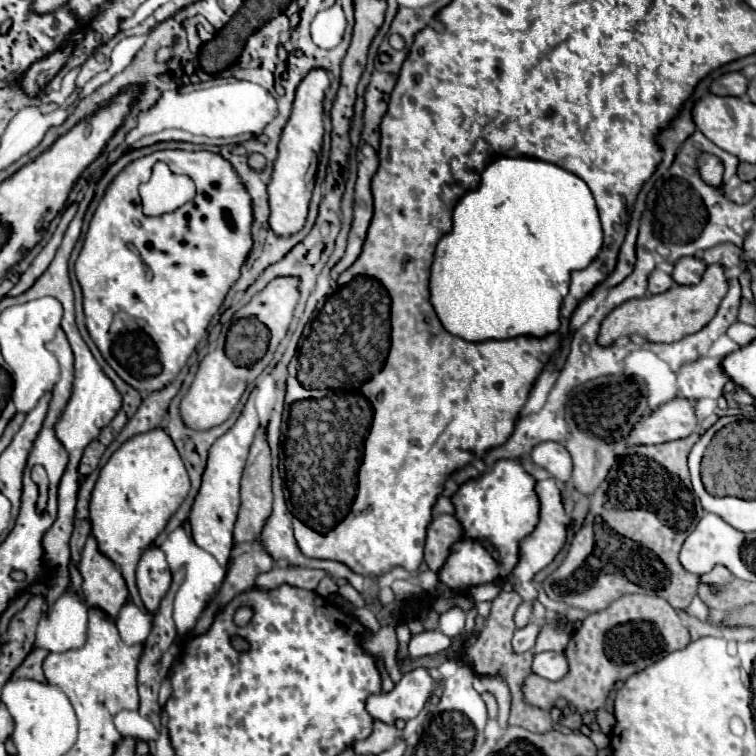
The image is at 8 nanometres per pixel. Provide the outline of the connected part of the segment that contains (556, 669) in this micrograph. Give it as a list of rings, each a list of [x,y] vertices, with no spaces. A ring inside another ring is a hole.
[[[541,652],[535,654],[533,672],[551,682],[557,682],[569,672],[569,662],[563,652]]]

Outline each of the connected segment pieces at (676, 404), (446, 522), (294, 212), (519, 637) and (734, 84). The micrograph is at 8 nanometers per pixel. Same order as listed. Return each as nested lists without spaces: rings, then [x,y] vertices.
[[[675,398],[643,418],[627,436],[629,444],[663,444],[693,434],[697,428],[695,404],[687,398]]]
[[[441,514],[437,516],[429,530],[425,542],[425,562],[433,572],[439,572],[451,554],[451,546],[463,538],[463,528],[455,516]]]
[[[313,68],[299,82],[291,118],[281,132],[279,156],[273,166],[273,178],[267,186],[269,206],[271,206],[269,224],[273,232],[279,236],[289,236],[299,232],[307,218],[307,208],[313,192],[313,182],[315,182],[315,172],[317,172],[317,162],[319,162],[321,142],[323,142],[323,100],[329,84],[331,84],[329,72],[325,68]]]
[[[529,624],[513,634],[513,652],[523,654],[535,646],[535,638],[539,634],[539,624]]]
[[[729,72],[719,76],[717,80],[711,82],[711,92],[717,96],[737,96],[737,98],[745,98],[747,92],[747,78],[741,72]]]

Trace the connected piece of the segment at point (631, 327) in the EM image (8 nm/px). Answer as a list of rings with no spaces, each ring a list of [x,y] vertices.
[[[711,264],[699,284],[673,286],[663,294],[649,298],[635,298],[615,308],[601,324],[599,344],[613,344],[619,336],[643,334],[651,342],[677,342],[689,334],[699,332],[717,312],[723,296],[729,290],[729,280],[721,264]]]

